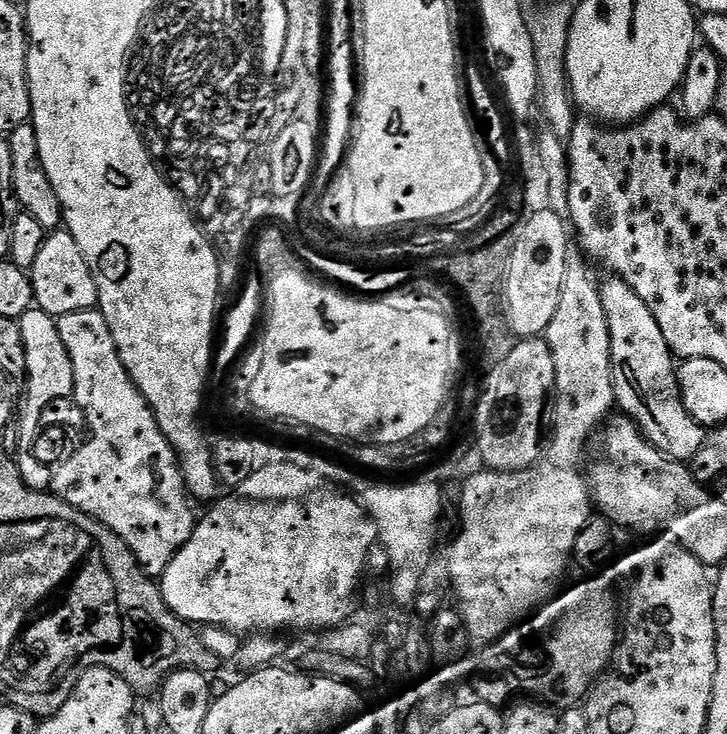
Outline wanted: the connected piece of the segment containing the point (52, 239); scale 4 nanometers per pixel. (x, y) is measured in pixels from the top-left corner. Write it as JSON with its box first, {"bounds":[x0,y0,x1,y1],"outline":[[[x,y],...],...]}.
{"bounds":[30,230,98,318],"outline":[[[56,230],[45,235],[44,245],[42,250],[38,250],[38,258],[34,258],[30,275],[32,289],[36,295],[35,307],[48,312],[53,318],[97,307],[98,293],[92,271],[86,258],[82,258],[82,250],[78,250],[78,242],[74,242],[67,230]]]}

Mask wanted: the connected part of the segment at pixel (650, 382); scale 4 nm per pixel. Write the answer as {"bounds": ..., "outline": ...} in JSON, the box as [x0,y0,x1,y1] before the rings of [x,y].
{"bounds":[599,278,706,462],"outline":[[[608,278],[605,284],[599,285],[599,289],[600,305],[606,314],[610,330],[612,385],[619,411],[636,423],[636,427],[646,437],[648,443],[655,446],[663,456],[681,462],[692,460],[702,446],[706,429],[695,418],[689,416],[682,402],[680,383],[676,377],[678,364],[666,338],[662,338],[662,329],[658,326],[658,322],[654,322],[654,314],[650,314],[650,306],[646,306],[646,302],[642,302],[642,298],[638,298],[638,294],[634,294],[634,290],[630,290],[630,286],[626,286],[626,282],[619,278]]]}

